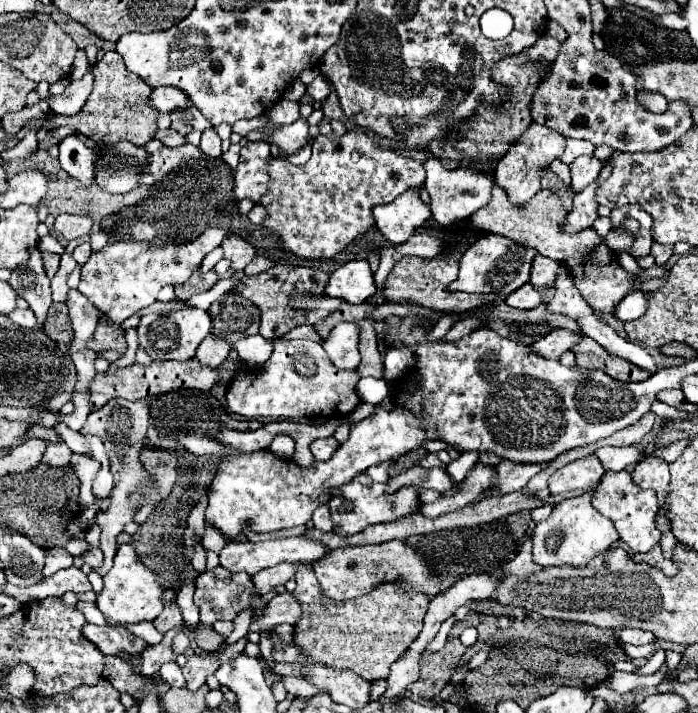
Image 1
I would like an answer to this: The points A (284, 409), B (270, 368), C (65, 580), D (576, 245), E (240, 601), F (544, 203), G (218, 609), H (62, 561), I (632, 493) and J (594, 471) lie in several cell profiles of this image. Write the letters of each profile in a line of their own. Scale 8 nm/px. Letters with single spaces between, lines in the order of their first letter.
A B
C
D F
E G
H
I
J

